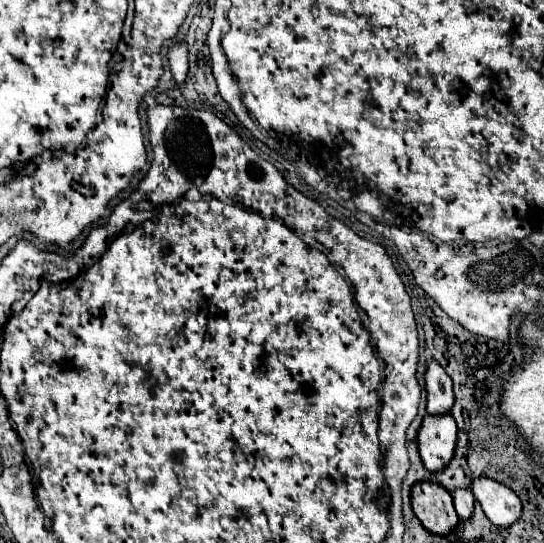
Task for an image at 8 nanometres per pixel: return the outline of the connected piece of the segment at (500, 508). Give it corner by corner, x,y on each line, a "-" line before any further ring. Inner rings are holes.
477,479
471,489
495,527
511,527
521,517
521,499
509,487
493,479

